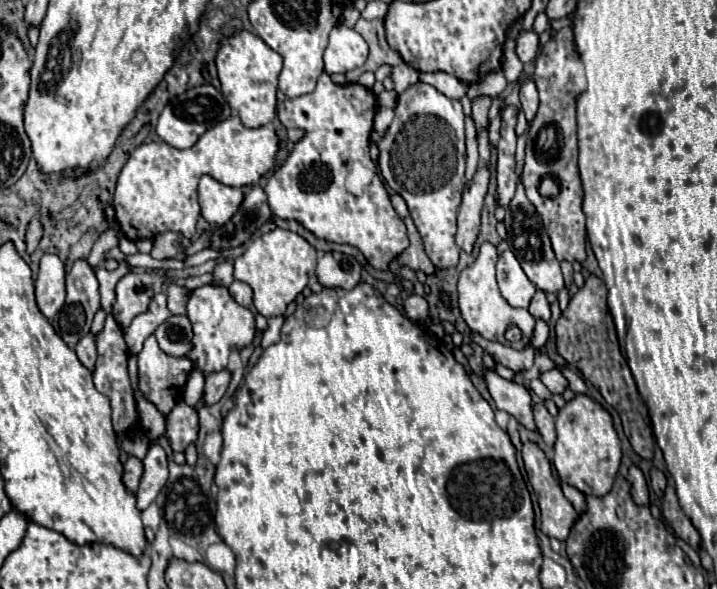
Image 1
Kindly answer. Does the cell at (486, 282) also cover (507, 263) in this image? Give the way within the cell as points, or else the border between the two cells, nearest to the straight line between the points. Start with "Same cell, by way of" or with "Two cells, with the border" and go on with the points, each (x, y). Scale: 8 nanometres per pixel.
Two cells, with the border (499, 256), (495, 268), (495, 276), (502, 297), (504, 297), (504, 299), (506, 299), (506, 301), (512, 307), (528, 308)

